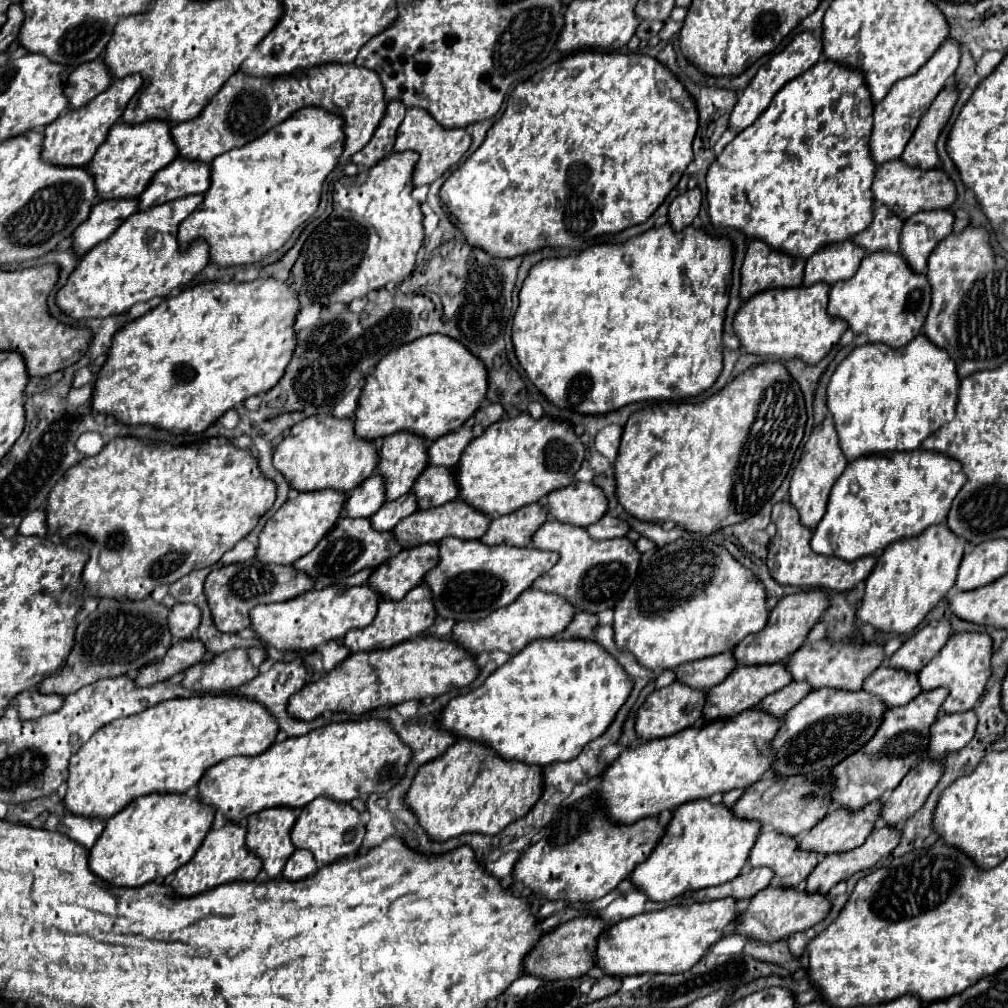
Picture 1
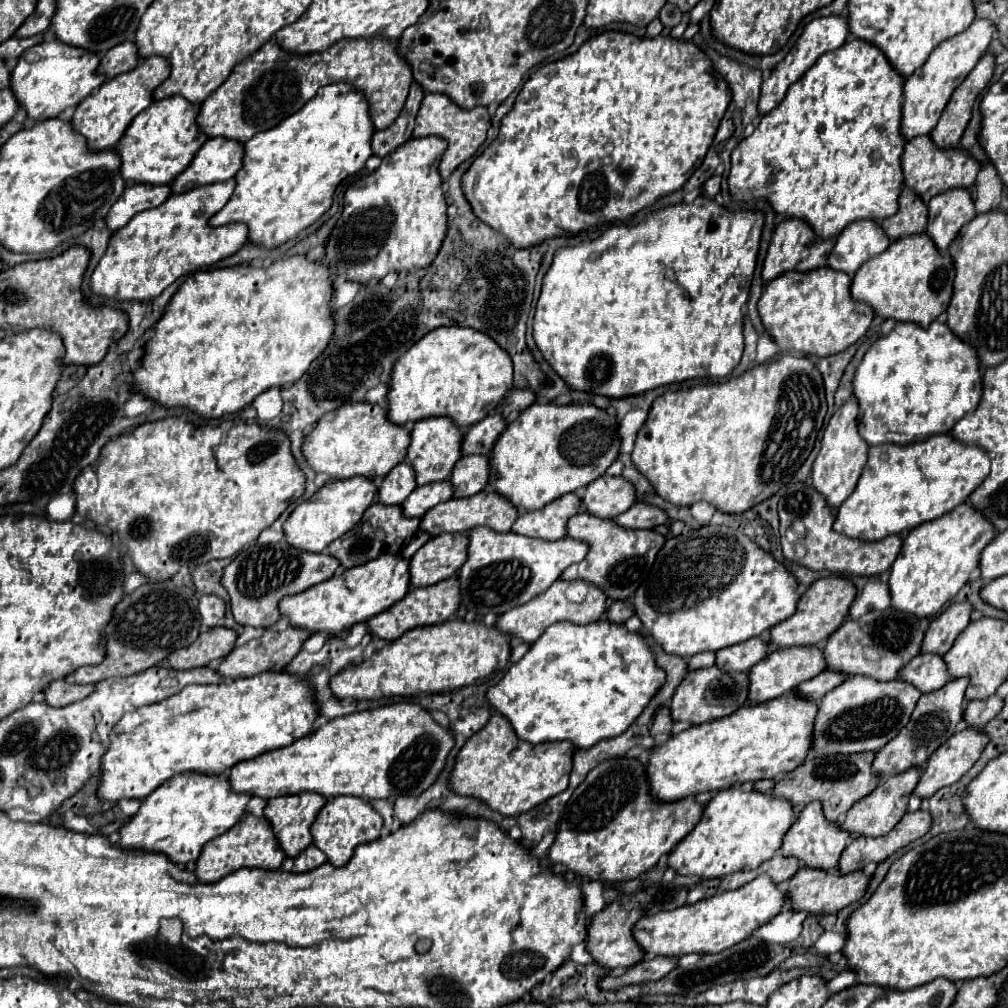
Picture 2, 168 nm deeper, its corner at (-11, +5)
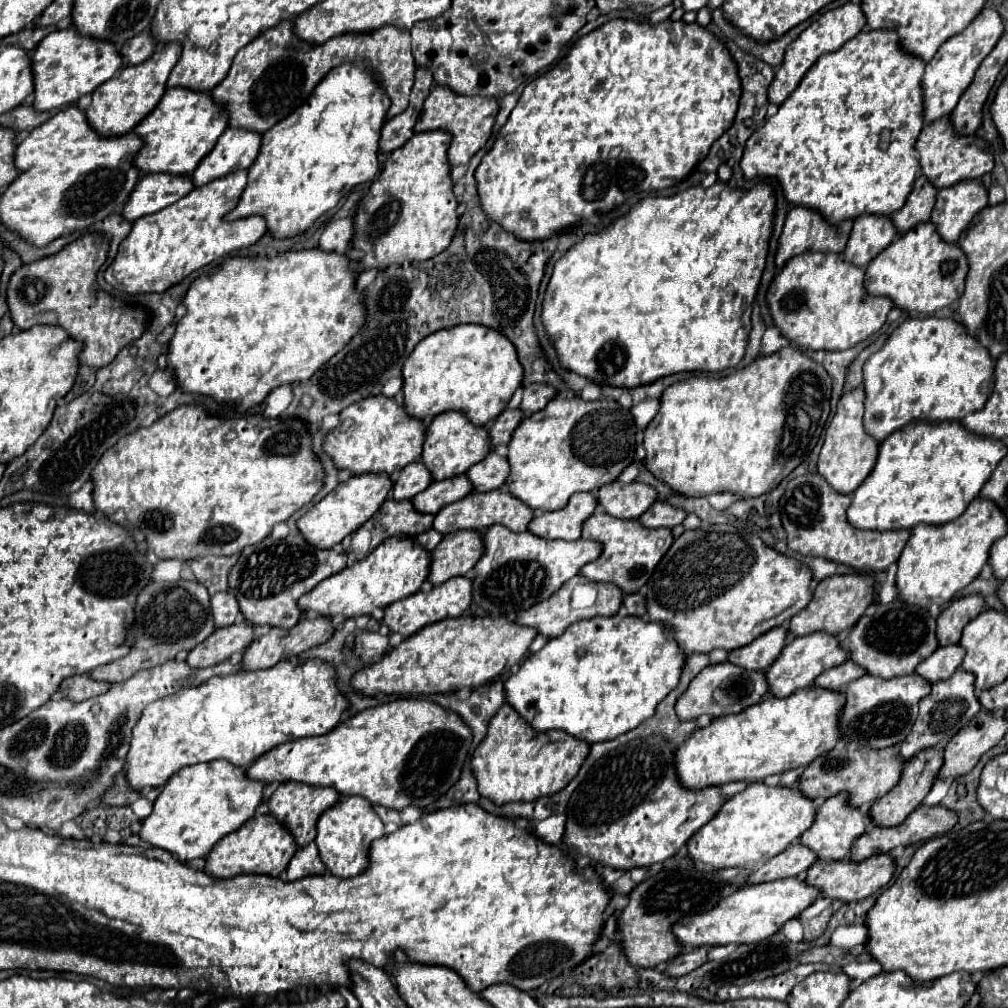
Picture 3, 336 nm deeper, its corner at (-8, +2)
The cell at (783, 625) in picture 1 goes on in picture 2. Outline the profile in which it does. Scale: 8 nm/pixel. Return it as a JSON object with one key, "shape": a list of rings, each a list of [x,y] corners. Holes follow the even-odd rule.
{"shape":[[[826,576],[816,580],[800,598],[798,610],[786,622],[780,622],[770,630],[770,642],[776,648],[826,642],[830,634],[834,634],[844,624],[854,598],[856,598],[856,586],[852,584],[852,580],[844,576]]]}

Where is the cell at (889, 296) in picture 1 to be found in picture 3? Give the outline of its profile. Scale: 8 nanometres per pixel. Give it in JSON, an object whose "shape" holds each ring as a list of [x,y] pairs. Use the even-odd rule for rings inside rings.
{"shape":[[[929,221],[899,235],[867,265],[865,291],[873,297],[889,297],[893,305],[903,311],[933,315],[961,297],[967,269],[965,253],[957,245],[941,241]]]}

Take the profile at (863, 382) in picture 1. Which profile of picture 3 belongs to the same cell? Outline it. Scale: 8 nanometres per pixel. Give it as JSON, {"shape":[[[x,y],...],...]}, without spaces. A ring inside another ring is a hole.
{"shape":[[[915,317],[901,323],[887,343],[873,353],[863,365],[863,389],[865,389],[865,431],[875,441],[885,441],[891,433],[903,429],[909,423],[925,421],[961,421],[965,415],[979,411],[993,389],[993,359],[985,353],[973,337],[969,337],[961,323],[941,317]]]}

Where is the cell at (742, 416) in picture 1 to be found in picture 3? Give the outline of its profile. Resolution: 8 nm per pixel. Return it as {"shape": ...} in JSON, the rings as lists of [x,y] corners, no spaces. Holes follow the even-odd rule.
{"shape":[[[795,347],[761,355],[751,365],[721,379],[689,377],[667,387],[661,395],[661,407],[643,435],[645,467],[685,497],[711,493],[759,497],[773,491],[813,451],[829,417],[829,397],[831,379],[823,365],[807,359]]]}

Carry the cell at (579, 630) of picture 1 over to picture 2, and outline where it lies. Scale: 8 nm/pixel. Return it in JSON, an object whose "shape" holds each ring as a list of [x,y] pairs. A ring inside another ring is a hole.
{"shape":[[[624,600],[612,602],[610,608],[608,608],[608,612],[606,612],[608,620],[610,620],[610,622],[618,622],[618,624],[626,622],[632,614],[634,614],[634,606],[632,606],[628,600],[626,600],[626,602],[624,602]]]}

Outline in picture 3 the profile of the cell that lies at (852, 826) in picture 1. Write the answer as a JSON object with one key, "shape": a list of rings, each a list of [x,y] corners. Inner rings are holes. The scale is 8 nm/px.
{"shape":[[[927,749],[927,751],[921,751],[921,753],[917,753],[907,765],[905,765],[905,769],[903,769],[903,773],[901,773],[901,779],[899,779],[899,783],[893,787],[893,791],[889,791],[889,793],[885,793],[883,797],[879,797],[873,805],[871,805],[871,809],[869,809],[869,817],[871,817],[871,821],[875,823],[875,825],[879,825],[879,827],[893,827],[893,825],[899,825],[899,823],[903,823],[905,819],[907,819],[907,815],[915,809],[915,807],[919,807],[919,803],[923,801],[923,797],[929,793],[929,789],[931,789],[931,785],[933,785],[933,779],[937,777],[937,773],[939,773],[939,769],[941,769],[941,761],[943,761],[943,757],[941,757],[941,749]]]}

